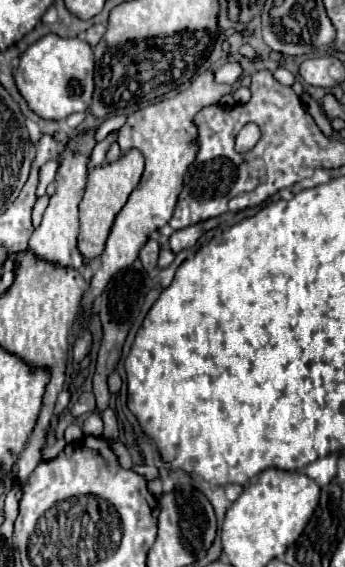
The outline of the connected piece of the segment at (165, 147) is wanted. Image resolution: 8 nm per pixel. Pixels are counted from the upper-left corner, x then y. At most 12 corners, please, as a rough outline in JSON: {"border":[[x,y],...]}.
{"border":[[206,71],[132,113],[122,153],[142,151],[140,185],[114,221],[88,313],[148,233],[170,221],[200,149],[194,117],[232,87]]}

